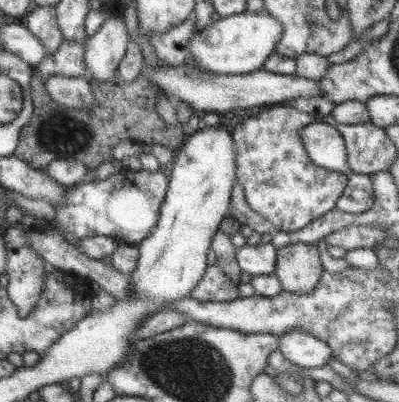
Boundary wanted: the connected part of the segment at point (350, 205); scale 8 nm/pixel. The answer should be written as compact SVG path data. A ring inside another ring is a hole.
M350 171L348 183L338 198L336 207L345 212L363 211L373 204L377 189L372 175Z

